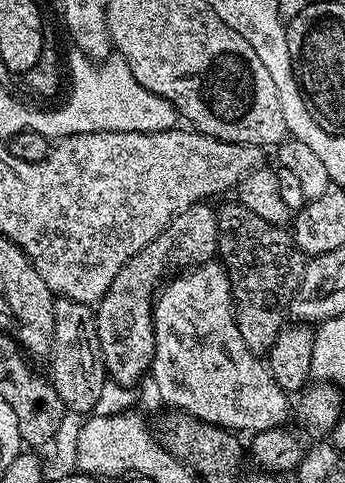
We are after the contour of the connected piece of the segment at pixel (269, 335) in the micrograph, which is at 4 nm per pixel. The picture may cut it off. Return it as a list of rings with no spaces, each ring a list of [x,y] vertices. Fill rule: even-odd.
[[[231,202],[223,208],[219,207],[217,215],[217,255],[224,261],[224,267],[234,291],[234,316],[236,326],[240,330],[240,338],[244,338],[248,350],[252,350],[255,354],[269,353],[280,330],[287,323],[290,300],[300,286],[308,258],[295,246],[293,235],[283,225],[266,222],[264,218],[260,218],[260,214],[252,214],[248,206]]]

